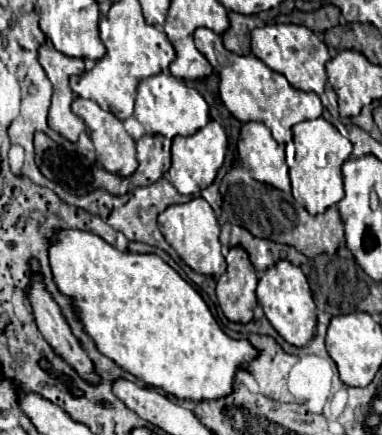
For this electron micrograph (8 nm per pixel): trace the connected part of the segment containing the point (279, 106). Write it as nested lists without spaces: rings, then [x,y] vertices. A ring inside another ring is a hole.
[[[198,28],[194,32],[194,42],[196,48],[208,58],[212,68],[220,74],[220,98],[224,106],[230,110],[230,114],[240,122],[250,122],[250,120],[264,122],[272,130],[272,138],[278,144],[290,142],[294,124],[318,118],[322,114],[322,102],[314,92],[302,92],[292,88],[282,74],[270,70],[254,54],[238,56],[234,52],[228,52],[222,46],[220,34],[208,28]]]

